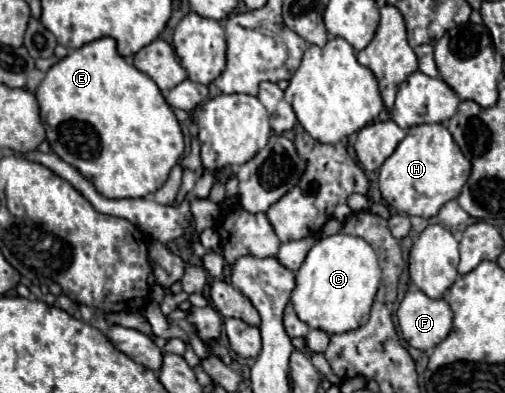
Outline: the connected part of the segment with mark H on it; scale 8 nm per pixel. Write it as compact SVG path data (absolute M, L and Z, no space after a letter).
M443 124L416 125L400 141L396 151L380 167L380 193L384 201L408 215L420 215L430 219L438 215L440 207L456 199L470 177L470 161L462 155L460 147L452 139Z

